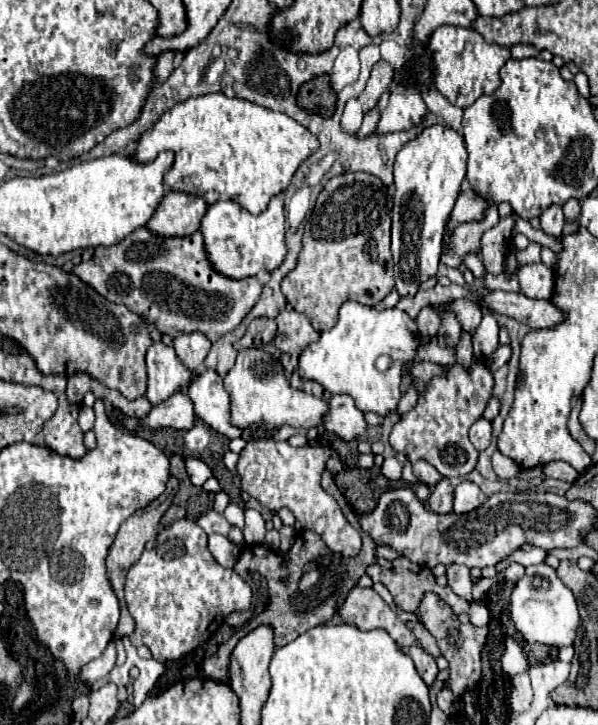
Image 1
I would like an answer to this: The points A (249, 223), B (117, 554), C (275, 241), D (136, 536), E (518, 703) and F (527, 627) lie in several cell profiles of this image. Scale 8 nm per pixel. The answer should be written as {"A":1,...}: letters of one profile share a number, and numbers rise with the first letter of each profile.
{"A":1,"B":2,"C":1,"D":2,"E":3,"F":4}

